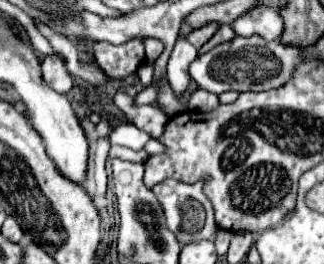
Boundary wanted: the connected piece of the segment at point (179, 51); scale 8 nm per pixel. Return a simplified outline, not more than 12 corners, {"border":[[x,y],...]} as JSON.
{"border":[[186,29],[168,59],[168,81],[176,97],[188,93],[188,69],[196,59],[196,47],[184,41]]}

